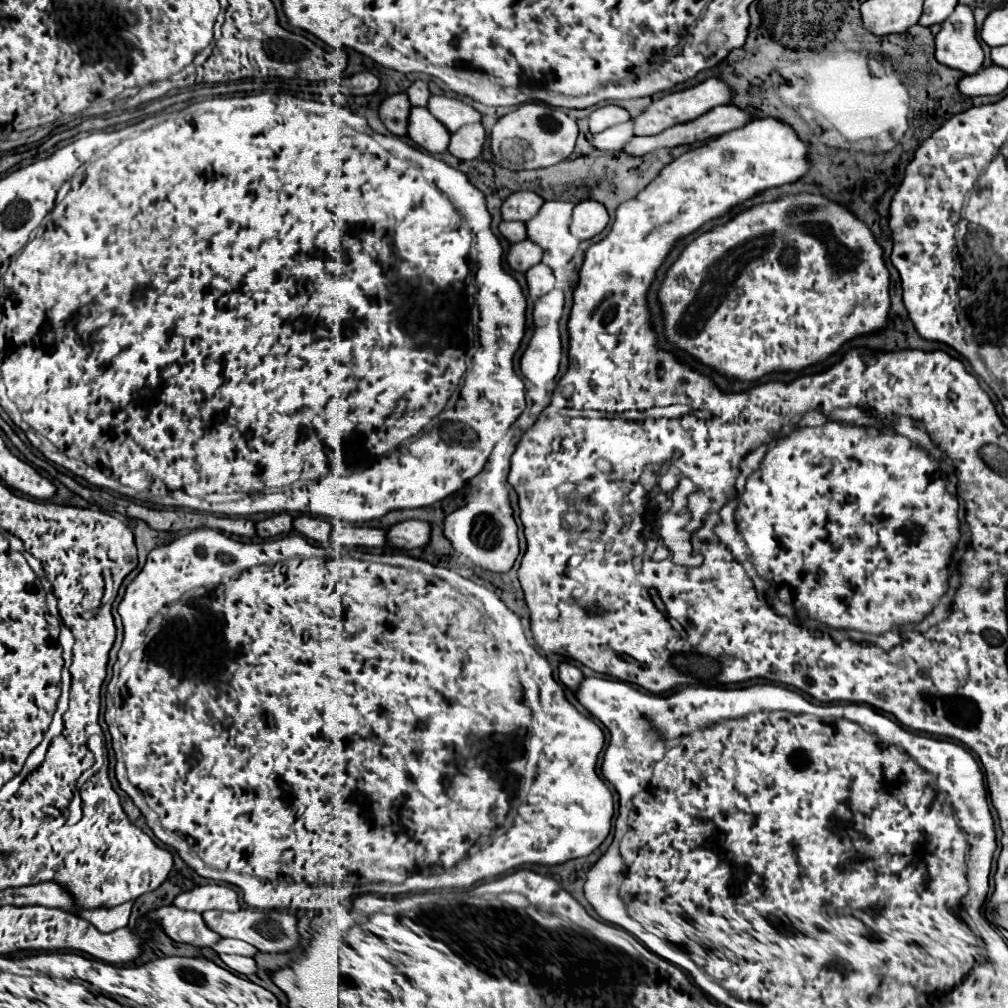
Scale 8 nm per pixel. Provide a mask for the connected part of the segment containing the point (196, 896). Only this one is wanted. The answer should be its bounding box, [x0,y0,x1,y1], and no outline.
[172,883,240,913]

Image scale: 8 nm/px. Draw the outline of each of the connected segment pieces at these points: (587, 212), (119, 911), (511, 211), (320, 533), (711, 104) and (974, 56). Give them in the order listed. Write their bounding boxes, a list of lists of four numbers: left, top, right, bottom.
[[570,201,608,241],[80,901,132,933],[502,191,544,221],[292,515,332,543],[634,79,728,135],[934,5,984,75]]

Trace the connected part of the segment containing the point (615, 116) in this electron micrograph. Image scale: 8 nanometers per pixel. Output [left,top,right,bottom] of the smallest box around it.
[588,105,630,135]

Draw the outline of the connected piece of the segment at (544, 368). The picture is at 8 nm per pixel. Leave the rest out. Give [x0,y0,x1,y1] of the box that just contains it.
[520,325,562,381]

